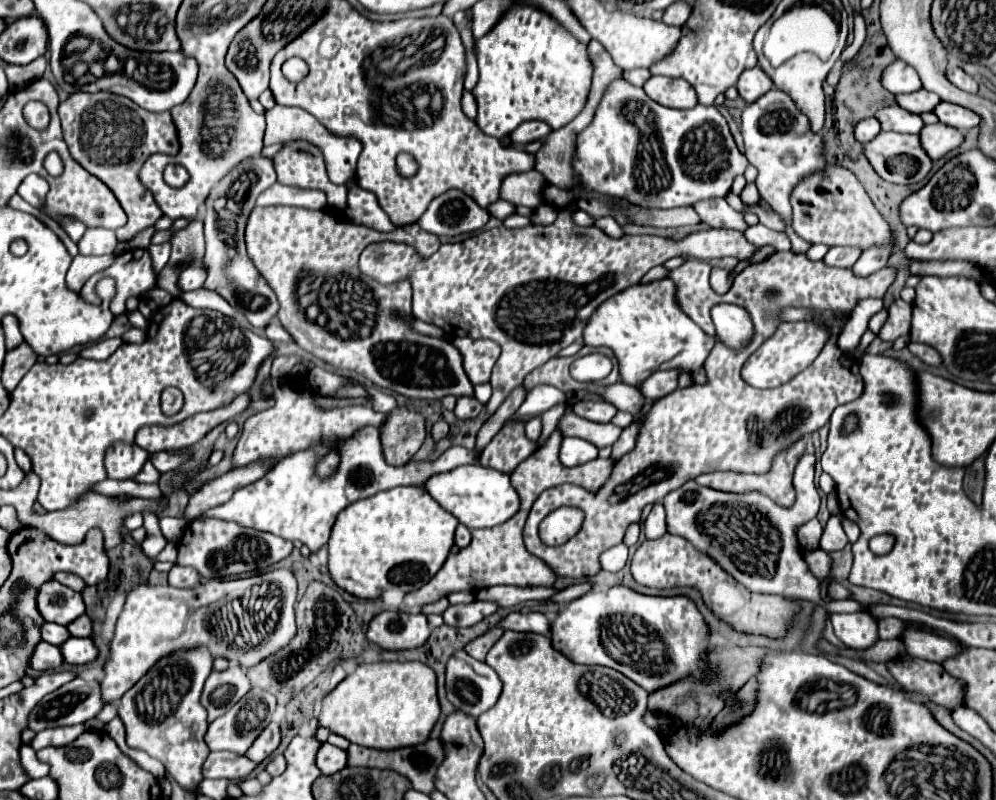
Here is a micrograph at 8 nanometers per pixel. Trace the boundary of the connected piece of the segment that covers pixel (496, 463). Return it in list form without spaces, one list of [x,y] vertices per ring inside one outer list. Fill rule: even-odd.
[[[524,422],[504,424],[502,430],[480,454],[480,464],[510,474],[522,460],[536,450],[536,442],[526,438]]]

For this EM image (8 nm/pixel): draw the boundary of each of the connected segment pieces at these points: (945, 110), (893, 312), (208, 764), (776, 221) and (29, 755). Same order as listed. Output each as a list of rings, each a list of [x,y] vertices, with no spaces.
[[[940,102],[934,110],[934,114],[940,118],[942,124],[948,124],[948,126],[954,126],[958,130],[970,130],[974,126],[980,124],[980,116],[964,106],[958,106],[958,104],[946,104],[946,102]]]
[[[896,300],[892,304],[894,308],[890,308],[890,318],[886,320],[886,324],[880,330],[880,338],[894,342],[896,338],[908,334],[910,330],[910,304],[904,300]]]
[[[210,752],[208,760],[204,762],[204,778],[226,778],[232,782],[242,782],[254,774],[256,762],[246,756],[230,754],[230,752]]]
[[[756,204],[754,208],[746,208],[746,212],[754,212],[766,228],[770,228],[770,230],[778,230],[778,232],[782,230],[782,220],[780,220],[776,214],[772,214],[772,212],[764,212],[758,204]]]
[[[32,746],[20,748],[20,760],[22,760],[22,766],[30,778],[44,778],[50,772],[50,766],[46,766],[44,762],[40,762],[36,758],[36,752],[32,750]]]

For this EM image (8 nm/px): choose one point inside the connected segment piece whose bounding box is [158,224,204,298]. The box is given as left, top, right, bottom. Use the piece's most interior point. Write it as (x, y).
(187, 244)

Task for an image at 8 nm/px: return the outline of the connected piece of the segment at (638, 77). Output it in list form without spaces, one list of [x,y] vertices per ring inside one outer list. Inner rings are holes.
[[[635,68],[624,72],[624,79],[637,87],[643,87],[650,76],[650,71],[645,68]]]

